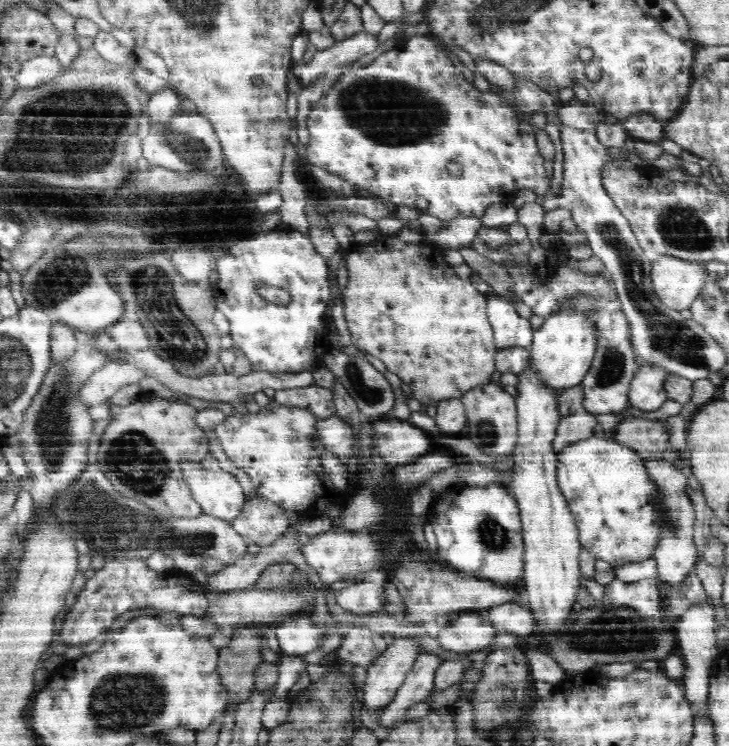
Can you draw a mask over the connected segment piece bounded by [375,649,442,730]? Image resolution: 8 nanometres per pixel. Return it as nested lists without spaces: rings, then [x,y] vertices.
[[[423,649],[416,658],[416,664],[406,675],[403,685],[397,690],[393,701],[390,701],[375,718],[379,726],[394,729],[398,726],[396,722],[400,722],[406,716],[408,708],[426,699],[435,686],[434,675],[441,664],[442,661],[437,655],[426,653]]]

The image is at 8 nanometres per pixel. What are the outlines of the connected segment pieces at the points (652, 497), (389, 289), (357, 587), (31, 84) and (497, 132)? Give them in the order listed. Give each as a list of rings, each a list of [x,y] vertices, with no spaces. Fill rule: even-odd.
[[[592,436],[565,447],[557,458],[557,482],[567,499],[567,507],[574,514],[582,546],[596,559],[609,562],[613,568],[653,558],[660,536],[658,496],[662,491],[658,484],[652,484],[654,479],[650,480],[651,475],[644,468],[646,464],[636,451],[614,440]]]
[[[396,235],[379,237],[364,243],[358,252],[346,255],[348,283],[343,292],[344,317],[352,336],[352,346],[381,360],[388,372],[411,387],[413,397],[420,403],[436,402],[436,406],[442,400],[461,399],[474,386],[490,382],[498,350],[487,316],[487,295],[483,294],[480,285],[460,279],[444,260],[443,252],[443,247],[428,241],[408,244]]]
[[[360,582],[339,590],[336,594],[336,604],[344,612],[360,615],[382,614],[384,606],[384,584]]]
[[[34,56],[32,60],[26,60],[16,74],[16,86],[23,89],[36,88],[56,78],[62,71],[62,65],[55,56]]]
[[[424,34],[411,36],[408,46],[402,50],[394,47],[366,66],[342,69],[326,97],[312,104],[309,111],[306,124],[310,146],[306,158],[394,206],[414,209],[416,200],[424,198],[428,208],[421,213],[443,221],[457,216],[480,219],[492,204],[511,203],[512,194],[520,188],[530,188],[537,196],[546,195],[546,160],[539,150],[535,128],[526,121],[520,124],[516,112],[496,92],[478,92],[468,84],[469,74],[452,60],[456,59],[448,57]]]

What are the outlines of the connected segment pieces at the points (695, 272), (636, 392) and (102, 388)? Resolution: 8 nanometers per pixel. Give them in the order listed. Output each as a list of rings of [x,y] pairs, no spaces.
[[[666,254],[651,263],[651,281],[660,302],[676,311],[690,309],[696,298],[699,298],[701,292],[710,283],[702,262],[688,262]]]
[[[643,364],[630,384],[628,403],[644,411],[658,410],[669,399],[664,389],[668,376],[669,373],[658,366]]]
[[[124,360],[108,362],[108,366],[102,366],[83,382],[82,389],[79,390],[79,401],[90,409],[100,406],[108,402],[108,399],[122,386],[136,384],[144,377],[146,377],[144,371],[136,370],[134,365]]]

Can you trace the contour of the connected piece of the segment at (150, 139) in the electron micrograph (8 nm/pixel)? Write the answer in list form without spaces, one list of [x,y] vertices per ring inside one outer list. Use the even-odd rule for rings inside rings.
[[[181,109],[168,124],[150,121],[149,128],[141,146],[144,148],[144,158],[152,166],[168,168],[178,174],[188,174],[194,170],[218,170],[220,166],[226,166],[223,149],[213,124],[197,111],[185,112]]]

